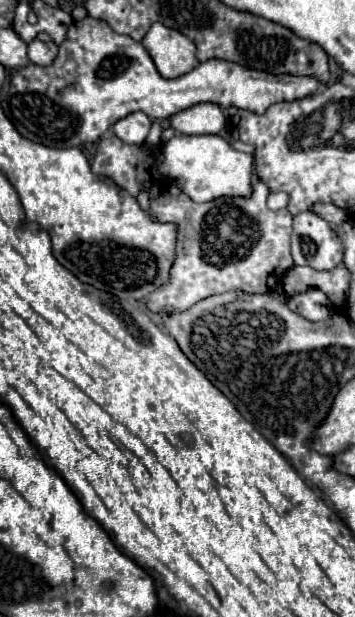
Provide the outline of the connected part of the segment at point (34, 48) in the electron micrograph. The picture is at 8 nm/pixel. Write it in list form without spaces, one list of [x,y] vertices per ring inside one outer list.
[[[31,40],[29,42],[29,60],[33,64],[51,64],[57,56],[57,46],[53,42],[41,42],[41,40]]]

